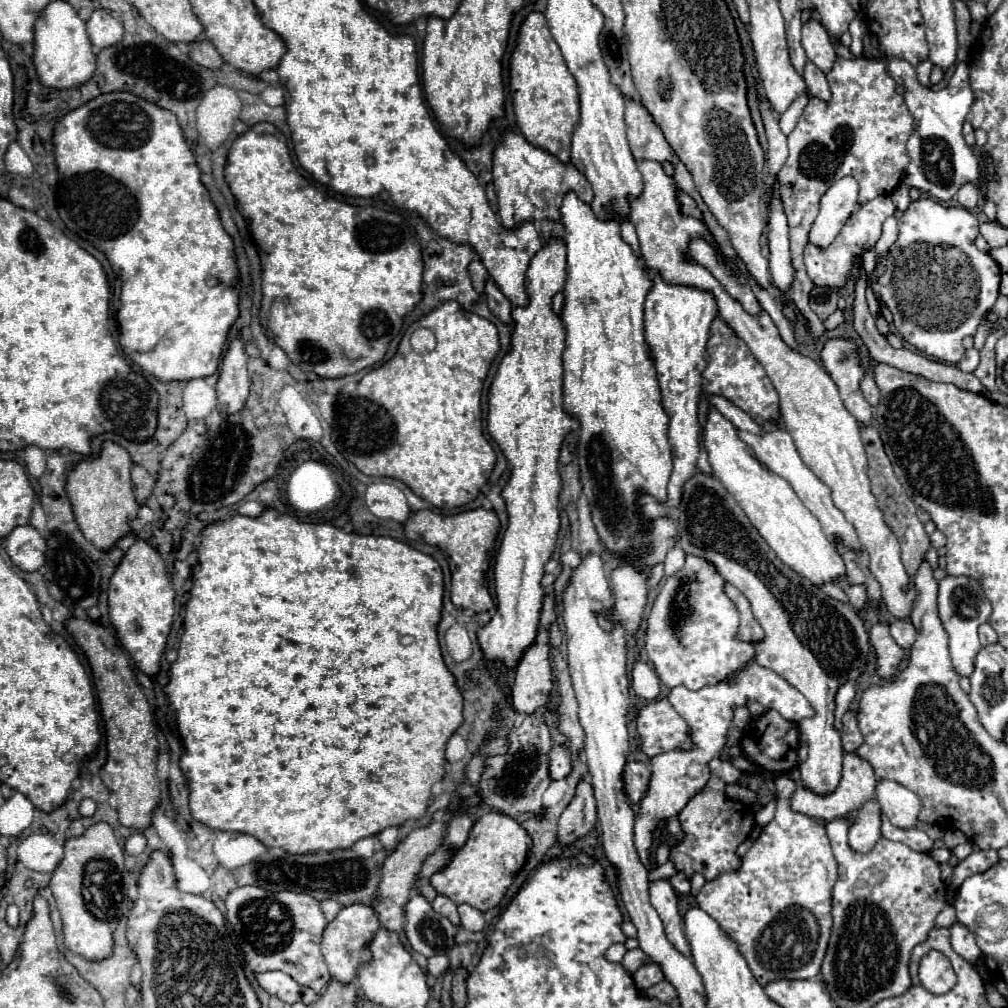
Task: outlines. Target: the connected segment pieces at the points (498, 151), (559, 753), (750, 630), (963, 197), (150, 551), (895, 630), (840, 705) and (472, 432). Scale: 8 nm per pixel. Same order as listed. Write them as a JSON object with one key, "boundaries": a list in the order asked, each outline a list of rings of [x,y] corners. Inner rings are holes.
{"boundaries":[[[[507,132],[501,136],[501,144],[495,148],[493,154],[493,184],[499,198],[499,216],[501,224],[507,230],[515,230],[525,222],[533,220],[553,220],[559,222],[559,206],[567,192],[579,194],[583,202],[593,200],[591,184],[585,180],[573,164],[561,164],[549,152],[529,144],[521,134]],[[547,192],[553,198],[547,198]]],[[[555,746],[551,750],[551,764],[549,764],[549,776],[553,780],[565,778],[571,772],[571,750],[565,746]]],[[[725,584],[723,586],[725,594],[733,600],[733,604],[737,606],[739,610],[739,628],[737,628],[737,638],[741,642],[749,642],[749,644],[757,644],[765,638],[763,634],[763,628],[757,624],[757,620],[753,620],[753,614],[751,614],[751,608],[749,608],[749,602],[731,586],[731,584]]],[[[965,184],[965,188],[961,188],[961,192],[957,192],[957,202],[967,208],[973,210],[979,202],[979,190],[973,188],[973,184]]],[[[137,538],[131,544],[109,580],[107,598],[109,618],[117,630],[119,642],[147,676],[155,676],[159,672],[159,660],[173,624],[175,590],[171,588],[171,580],[159,552],[149,542]]],[[[895,620],[889,624],[889,632],[893,636],[893,640],[903,648],[909,650],[915,642],[915,628],[913,624],[909,624],[909,620]]],[[[851,682],[841,684],[839,690],[837,690],[837,694],[835,694],[835,730],[837,730],[837,732],[843,730],[841,718],[843,718],[843,714],[847,712],[847,708],[849,708],[853,696],[855,696],[855,688],[853,688]]],[[[455,300],[443,302],[405,332],[391,360],[365,374],[355,392],[337,400],[337,424],[333,424],[331,440],[337,450],[363,474],[397,478],[419,498],[437,508],[451,510],[475,500],[479,488],[487,482],[487,476],[495,466],[495,452],[483,438],[481,430],[481,388],[497,350],[497,328],[489,320],[467,312]],[[421,326],[433,330],[437,338],[437,346],[429,354],[417,354],[409,344],[409,334]]]]}

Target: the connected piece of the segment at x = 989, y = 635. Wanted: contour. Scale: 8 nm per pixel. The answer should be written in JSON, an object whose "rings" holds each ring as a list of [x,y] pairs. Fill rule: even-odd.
{"rings":[[[985,622],[985,624],[979,626],[979,640],[981,640],[981,646],[993,644],[993,642],[997,640],[997,634],[995,634],[995,630],[991,628],[989,622]]]}

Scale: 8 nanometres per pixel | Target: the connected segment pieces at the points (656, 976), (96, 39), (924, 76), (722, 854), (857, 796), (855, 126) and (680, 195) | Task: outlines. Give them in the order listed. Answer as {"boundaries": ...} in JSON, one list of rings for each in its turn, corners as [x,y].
{"boundaries":[[[[647,962],[647,964],[643,964],[643,966],[633,974],[633,980],[635,980],[637,988],[647,990],[649,986],[653,986],[653,984],[657,984],[657,982],[663,980],[663,972],[661,972],[661,968],[657,968],[657,964]]],[[[93,10],[91,18],[87,20],[87,34],[93,46],[107,48],[123,38],[123,24],[107,10]]],[[[923,60],[923,62],[919,62],[919,64],[915,66],[917,78],[919,78],[919,82],[921,82],[923,86],[929,86],[929,74],[931,74],[931,68],[933,68],[933,62],[931,62],[931,60]]],[[[711,776],[709,782],[705,784],[703,790],[693,794],[685,808],[677,814],[681,830],[683,830],[683,840],[675,842],[669,850],[669,860],[675,864],[677,872],[685,874],[689,880],[693,874],[703,874],[705,880],[715,880],[723,872],[735,872],[741,868],[741,858],[737,856],[737,846],[747,840],[747,828],[749,834],[755,826],[755,814],[753,808],[747,804],[739,804],[731,800],[725,794],[725,782],[719,780],[717,776]]],[[[843,752],[843,778],[837,786],[837,790],[829,796],[817,796],[813,792],[809,792],[807,788],[801,788],[799,780],[797,780],[797,768],[793,772],[789,772],[789,776],[797,782],[797,790],[791,798],[791,808],[795,812],[801,812],[805,816],[813,816],[813,818],[823,818],[823,820],[835,820],[835,818],[841,818],[845,816],[847,812],[853,812],[853,810],[859,810],[865,802],[873,800],[873,792],[875,792],[875,786],[877,786],[877,776],[875,776],[875,770],[873,766],[861,758],[861,756],[855,756],[855,754],[849,754],[849,752]]],[[[837,58],[831,72],[827,72],[827,82],[831,86],[831,100],[823,102],[817,98],[809,98],[809,104],[805,106],[795,130],[789,134],[789,158],[783,164],[779,172],[779,184],[781,184],[781,198],[785,204],[785,212],[789,218],[789,236],[791,236],[791,258],[793,258],[793,268],[795,268],[795,282],[791,288],[791,302],[803,312],[803,316],[809,322],[811,334],[821,336],[823,322],[817,318],[817,314],[809,308],[809,294],[813,290],[813,282],[809,280],[803,264],[803,250],[807,246],[807,232],[819,212],[819,198],[821,194],[833,184],[835,180],[843,176],[855,176],[859,182],[861,190],[861,204],[867,204],[869,200],[881,196],[881,194],[891,194],[901,178],[903,172],[909,164],[907,156],[907,140],[913,134],[913,116],[907,110],[903,94],[897,92],[895,80],[885,72],[885,64],[881,60],[873,58],[853,58],[853,60],[841,60]]],[[[677,190],[677,202],[679,202],[679,206],[681,206],[681,214],[683,214],[683,216],[693,216],[693,218],[703,220],[703,212],[699,210],[697,202],[695,202],[687,192]]]]}

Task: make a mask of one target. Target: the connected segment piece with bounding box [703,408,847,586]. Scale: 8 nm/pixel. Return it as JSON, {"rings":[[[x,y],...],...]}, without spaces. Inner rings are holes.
{"rings":[[[709,408],[707,424],[703,430],[703,444],[709,454],[713,474],[733,494],[733,498],[747,514],[751,524],[759,530],[763,540],[773,548],[773,552],[785,566],[793,568],[797,574],[801,574],[815,586],[839,582],[845,578],[847,572],[843,558],[837,554],[835,546],[823,534],[819,520],[801,504],[787,480],[769,472],[755,458],[753,450],[737,436],[735,426],[727,418],[723,418],[715,408]]]}

